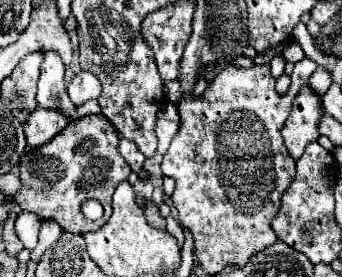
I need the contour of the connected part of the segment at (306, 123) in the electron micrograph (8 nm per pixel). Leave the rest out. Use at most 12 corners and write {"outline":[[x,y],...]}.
{"outline":[[303,87],[283,127],[291,157],[319,139],[321,97]]}

